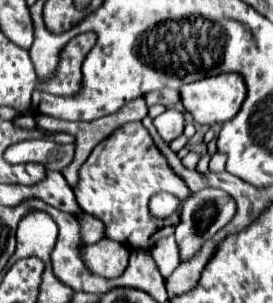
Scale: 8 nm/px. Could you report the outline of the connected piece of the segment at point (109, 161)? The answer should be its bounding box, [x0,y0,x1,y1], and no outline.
[74,122,190,250]

